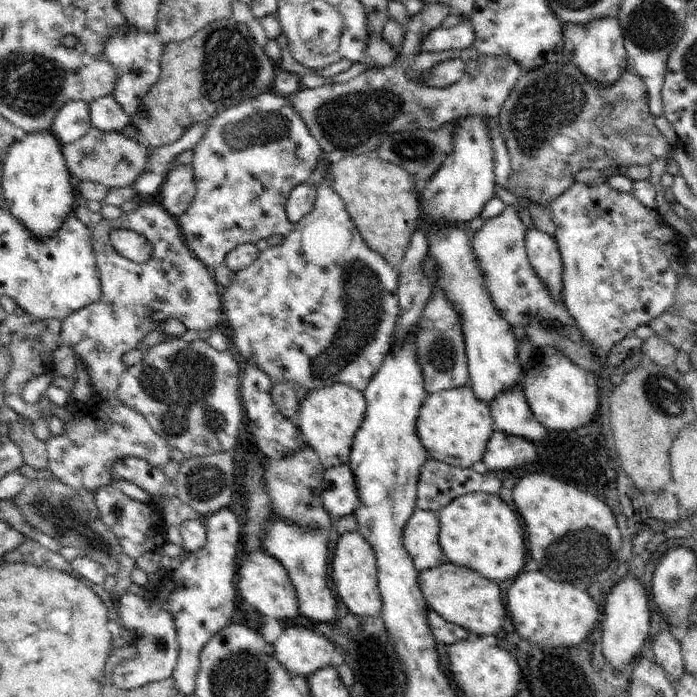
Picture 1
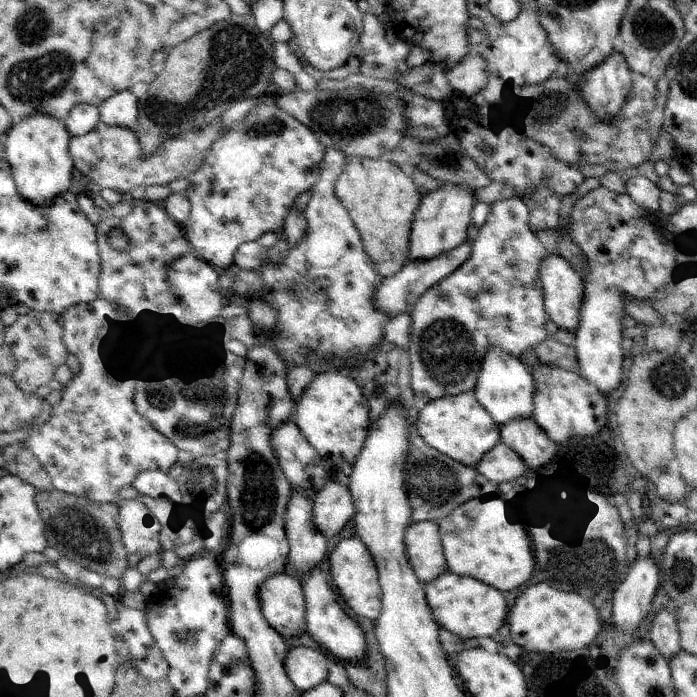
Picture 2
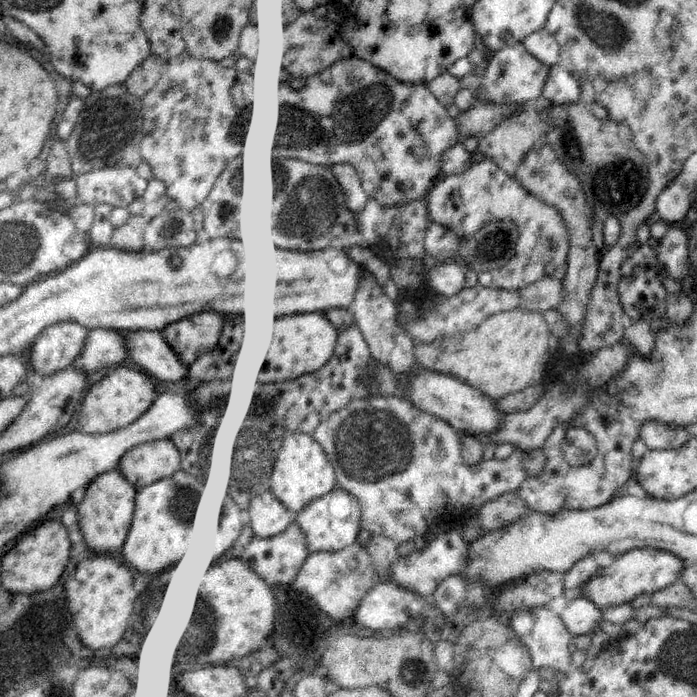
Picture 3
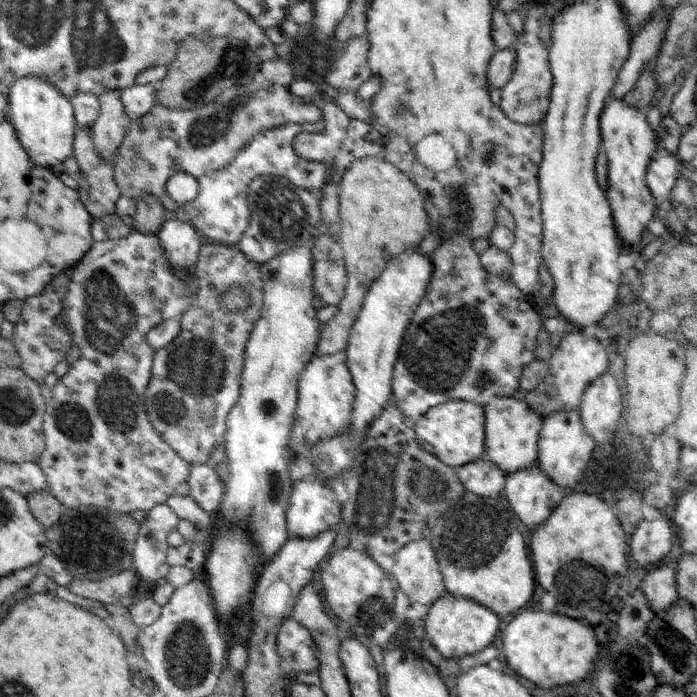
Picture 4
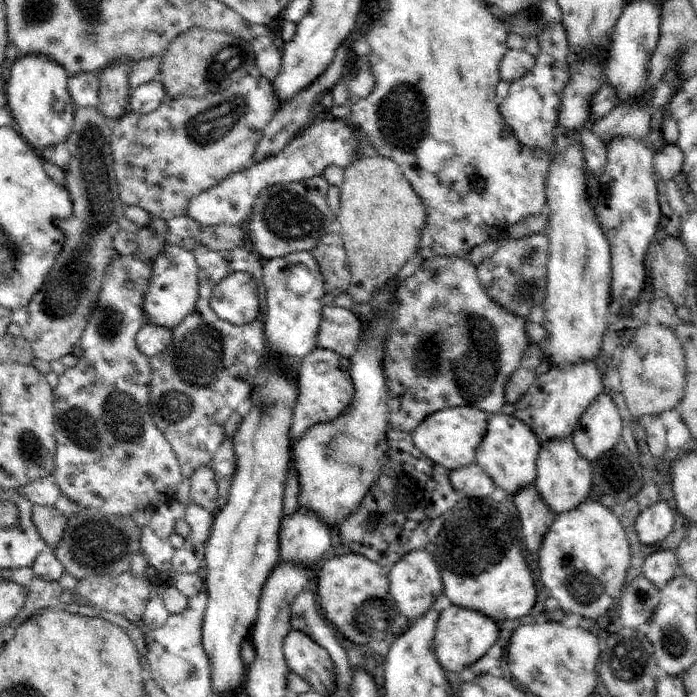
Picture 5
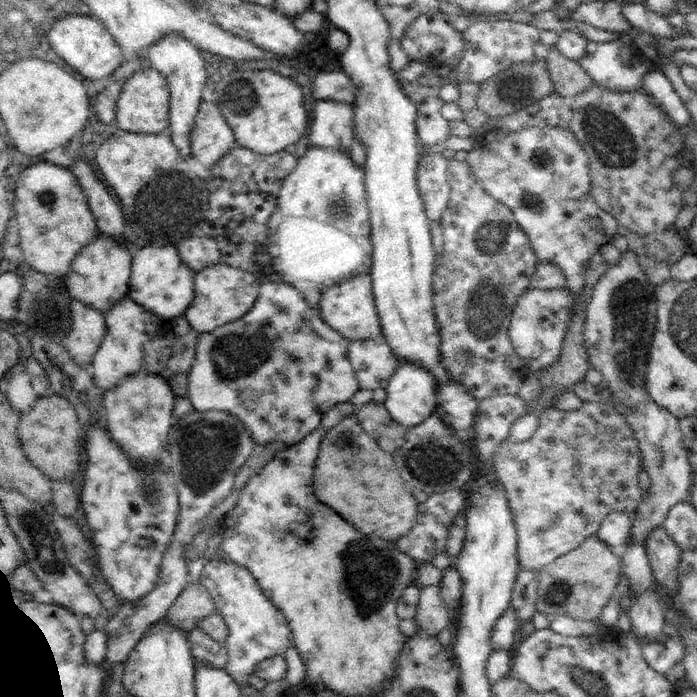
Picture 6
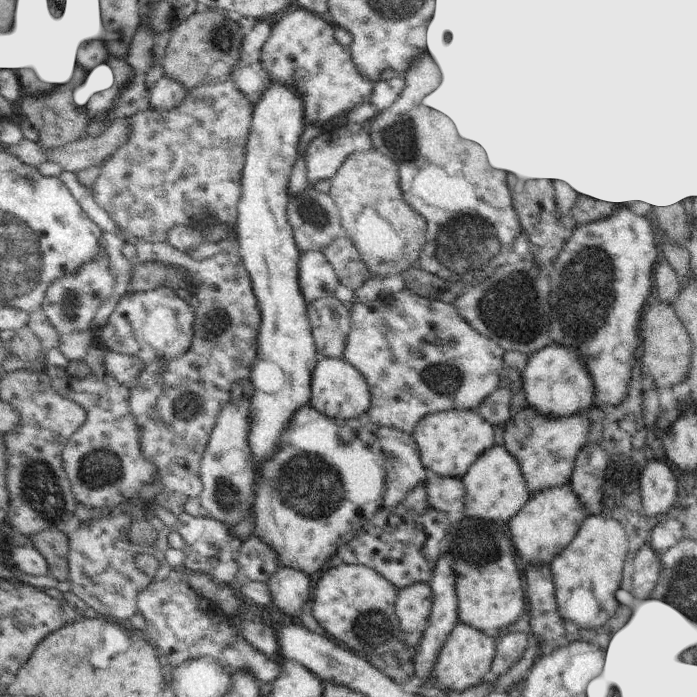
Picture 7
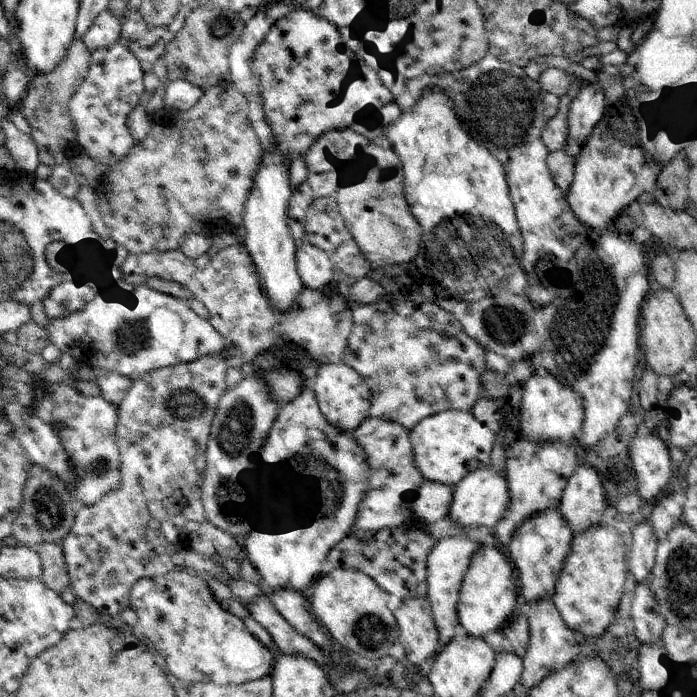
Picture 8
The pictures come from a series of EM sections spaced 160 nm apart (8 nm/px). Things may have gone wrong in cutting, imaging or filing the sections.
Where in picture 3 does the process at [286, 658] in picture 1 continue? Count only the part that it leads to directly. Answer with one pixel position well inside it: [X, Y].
[6, 373]

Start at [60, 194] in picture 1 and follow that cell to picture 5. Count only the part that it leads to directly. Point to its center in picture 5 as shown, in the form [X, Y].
[39, 100]

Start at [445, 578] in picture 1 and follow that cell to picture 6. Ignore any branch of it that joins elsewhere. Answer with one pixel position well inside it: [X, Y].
[141, 106]

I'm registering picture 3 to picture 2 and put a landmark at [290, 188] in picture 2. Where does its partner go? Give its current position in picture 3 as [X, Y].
[504, 261]

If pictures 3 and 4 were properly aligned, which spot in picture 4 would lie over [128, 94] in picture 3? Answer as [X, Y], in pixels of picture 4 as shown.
[56, 512]

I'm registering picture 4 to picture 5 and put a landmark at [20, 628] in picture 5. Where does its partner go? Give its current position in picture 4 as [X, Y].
[20, 628]

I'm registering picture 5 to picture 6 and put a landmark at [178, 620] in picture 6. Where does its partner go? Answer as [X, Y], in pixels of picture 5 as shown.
[596, 145]

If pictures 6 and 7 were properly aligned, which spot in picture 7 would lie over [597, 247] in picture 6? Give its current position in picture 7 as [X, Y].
[81, 366]

